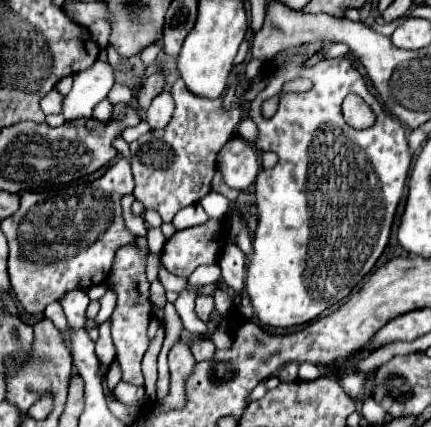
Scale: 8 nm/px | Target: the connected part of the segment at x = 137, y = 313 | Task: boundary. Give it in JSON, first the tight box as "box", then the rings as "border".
{"box":[109,244,153,386],"border":[[[131,244],[131,246],[121,246],[117,250],[113,268],[109,274],[113,290],[117,292],[117,308],[113,312],[113,342],[115,342],[115,350],[117,350],[117,360],[123,370],[123,380],[136,386],[144,384],[141,360],[151,342],[147,336],[149,320],[145,320],[145,318],[151,318],[153,306],[149,302],[149,282],[145,276],[145,268],[147,268],[147,260],[141,256],[141,248]]]}

